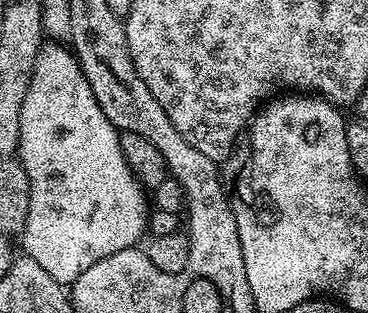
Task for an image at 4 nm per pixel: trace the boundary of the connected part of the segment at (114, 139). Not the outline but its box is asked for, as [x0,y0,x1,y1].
[18,43,150,286]

